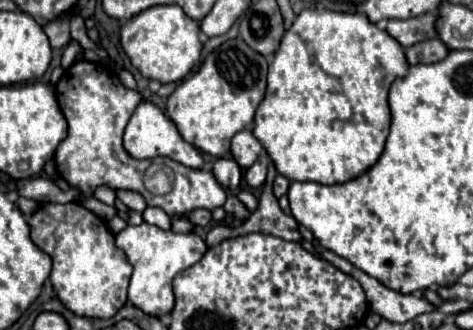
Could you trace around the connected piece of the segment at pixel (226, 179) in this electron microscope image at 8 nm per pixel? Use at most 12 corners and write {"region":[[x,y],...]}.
{"region":[[220,158],[212,166],[224,188],[238,188],[242,168],[234,158]]}

